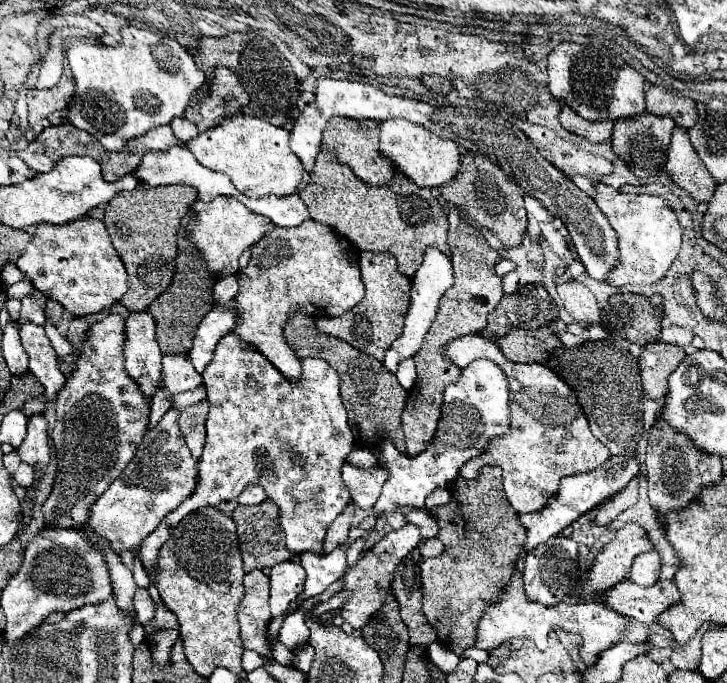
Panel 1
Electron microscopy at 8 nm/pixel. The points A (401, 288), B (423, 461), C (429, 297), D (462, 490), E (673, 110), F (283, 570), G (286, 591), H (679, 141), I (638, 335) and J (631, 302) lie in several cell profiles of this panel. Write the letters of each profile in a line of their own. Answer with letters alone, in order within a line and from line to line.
A
B
C
D
E
F G
H
I J

